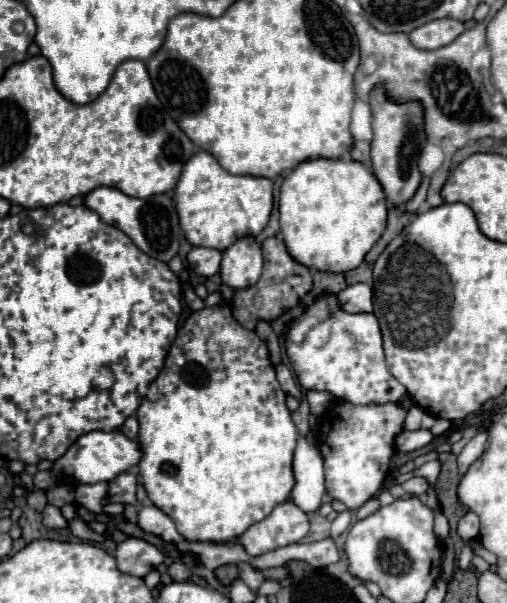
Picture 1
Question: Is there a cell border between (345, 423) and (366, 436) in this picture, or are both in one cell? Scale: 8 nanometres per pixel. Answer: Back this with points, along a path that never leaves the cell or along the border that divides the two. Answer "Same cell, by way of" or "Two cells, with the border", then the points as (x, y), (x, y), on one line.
Same cell, by way of (356, 430)

